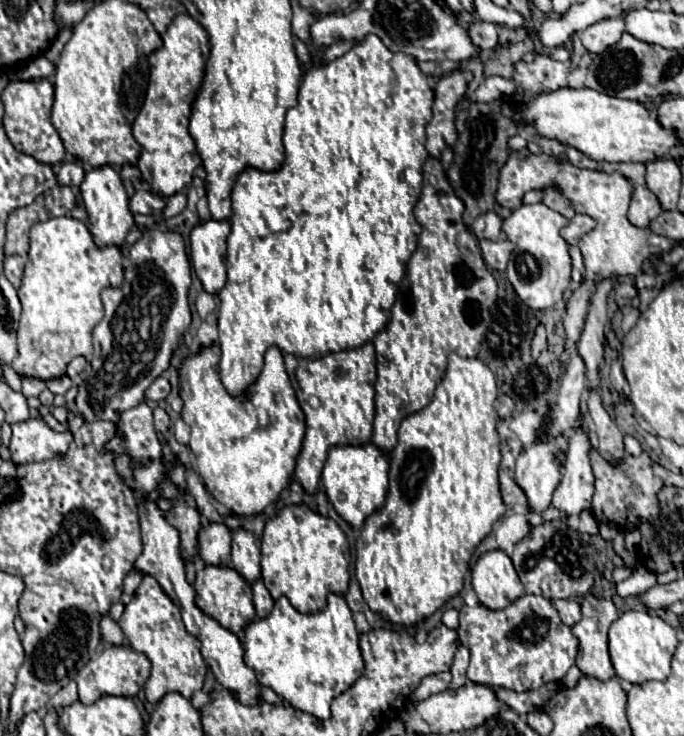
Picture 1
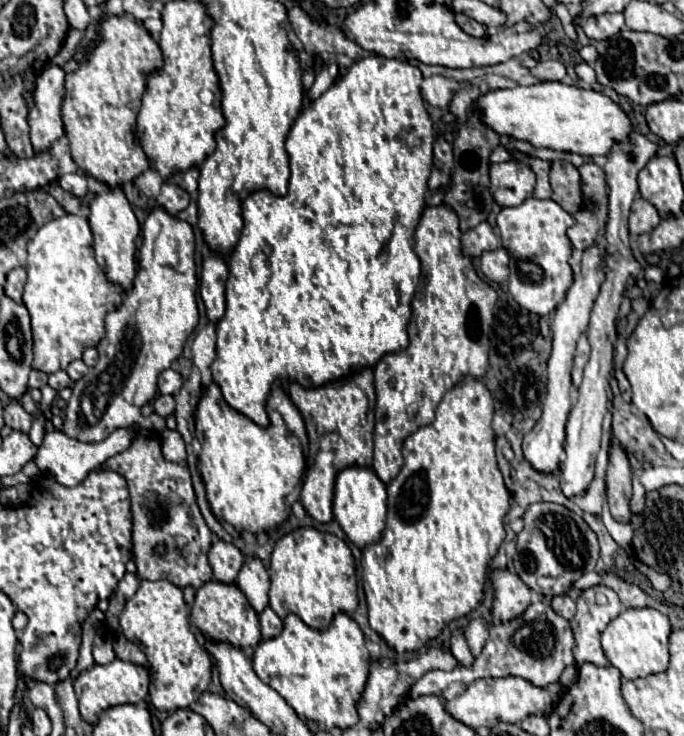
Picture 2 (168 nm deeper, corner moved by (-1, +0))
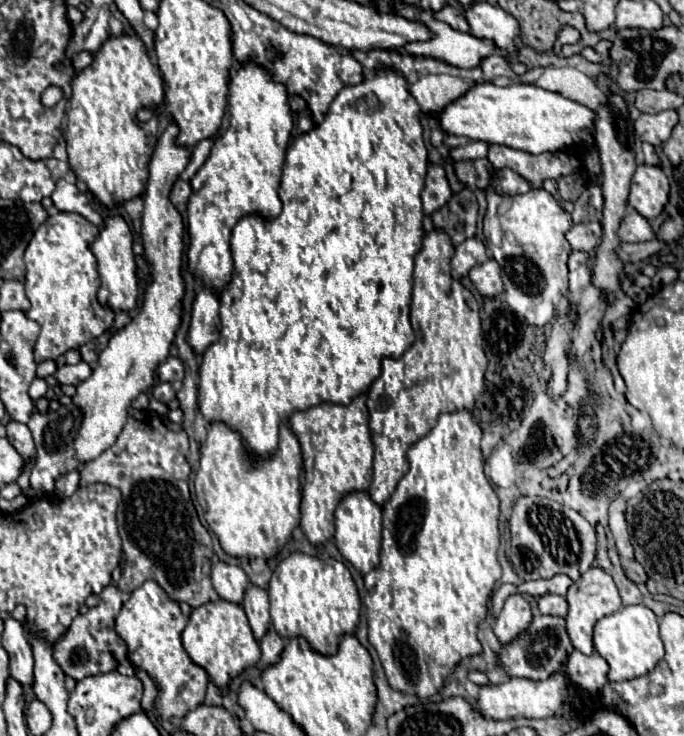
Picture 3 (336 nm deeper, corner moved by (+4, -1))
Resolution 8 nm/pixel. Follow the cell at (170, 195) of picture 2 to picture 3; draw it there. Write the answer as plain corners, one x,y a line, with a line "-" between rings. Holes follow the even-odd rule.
177,180
175,186
173,186
173,190
171,190
171,202
173,202
175,206
181,204
181,202
187,204
189,196
191,196
191,186
189,186
187,182
183,182
183,180

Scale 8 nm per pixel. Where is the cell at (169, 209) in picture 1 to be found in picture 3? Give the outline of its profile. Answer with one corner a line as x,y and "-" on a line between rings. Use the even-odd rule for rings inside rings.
209,138
209,140
201,140
197,146
191,148
191,160
189,160
187,168
185,168
183,174
181,174
181,180
189,182
189,180
193,178
193,174
195,174
195,172
201,168
201,164
207,160
209,150
211,150
211,144
213,144
213,138

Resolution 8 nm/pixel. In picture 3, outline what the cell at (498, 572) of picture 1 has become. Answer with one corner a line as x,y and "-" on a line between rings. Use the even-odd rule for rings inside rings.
511,594
495,620
493,632
501,644
507,644
509,640
513,640
513,636
517,636
517,632
521,632
521,628
525,628
525,624
529,624
529,620
531,620
529,602
521,594

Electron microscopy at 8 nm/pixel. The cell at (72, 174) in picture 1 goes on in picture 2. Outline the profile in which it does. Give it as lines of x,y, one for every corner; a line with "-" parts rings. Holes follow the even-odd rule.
72,173
72,175
62,175
58,179
60,187
68,193
72,193
74,197
78,199
84,199
86,193
88,193
88,187
86,187
86,177
82,173

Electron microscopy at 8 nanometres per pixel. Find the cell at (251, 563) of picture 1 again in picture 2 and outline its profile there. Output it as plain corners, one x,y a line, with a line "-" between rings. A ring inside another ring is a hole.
246,559
244,561
236,585
246,595
252,609
256,613
262,613
262,607
268,605
270,577
268,577
268,569
262,565
260,559

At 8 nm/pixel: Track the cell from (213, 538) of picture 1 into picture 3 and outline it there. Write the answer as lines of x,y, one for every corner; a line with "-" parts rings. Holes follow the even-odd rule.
217,560
211,566
211,580
213,580
213,586
215,586
217,594
223,600
241,604
243,592
245,592
247,584
249,584
249,578
239,566
225,564
223,560

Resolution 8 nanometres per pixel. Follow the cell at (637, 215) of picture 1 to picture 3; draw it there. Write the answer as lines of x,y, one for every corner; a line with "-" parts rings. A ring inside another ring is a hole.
629,208
627,216
621,220
619,238
623,242
645,242
645,240
653,240
655,234
643,216
637,210

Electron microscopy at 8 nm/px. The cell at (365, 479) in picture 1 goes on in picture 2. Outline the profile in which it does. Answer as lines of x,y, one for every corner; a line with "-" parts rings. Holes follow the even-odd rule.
348,467
338,473
334,489
334,519
346,533
346,537
358,547
366,549
370,543
378,543
386,529
386,485
376,477
372,469

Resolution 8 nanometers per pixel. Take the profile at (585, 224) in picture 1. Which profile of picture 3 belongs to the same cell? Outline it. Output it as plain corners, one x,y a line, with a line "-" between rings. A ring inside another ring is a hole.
583,222
583,224
573,224
571,230
565,234
567,242
571,244
573,250
583,250
583,252
593,252
595,246
601,240
601,224
599,222

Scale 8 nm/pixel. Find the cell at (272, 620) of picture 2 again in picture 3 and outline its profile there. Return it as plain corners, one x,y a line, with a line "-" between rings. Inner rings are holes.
273,628
267,630
267,634
259,640
259,644
261,644
261,654
263,654
261,656
263,664
273,664
273,660
277,660
277,656
281,654
281,648
285,646
283,638

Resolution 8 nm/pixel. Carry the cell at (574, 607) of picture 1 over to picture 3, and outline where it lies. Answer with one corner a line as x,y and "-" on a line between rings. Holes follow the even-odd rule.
545,594
539,598
539,612
551,616
567,616
567,600
557,594

